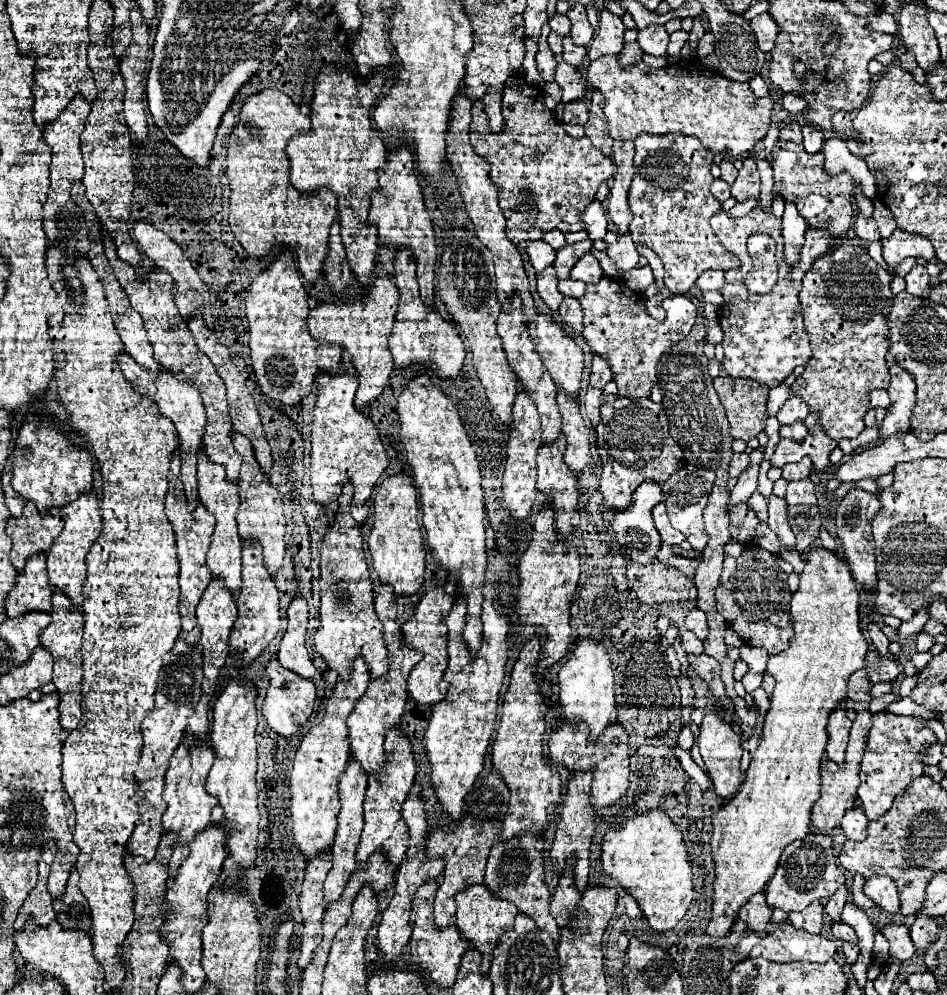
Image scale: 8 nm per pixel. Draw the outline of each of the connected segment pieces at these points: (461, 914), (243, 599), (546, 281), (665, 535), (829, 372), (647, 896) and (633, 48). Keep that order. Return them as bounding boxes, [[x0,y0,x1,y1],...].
[[456,884,518,974],[230,542,280,664],[538,266,564,312],[652,502,684,544],[792,240,894,442],[602,810,694,932],[618,42,642,66]]

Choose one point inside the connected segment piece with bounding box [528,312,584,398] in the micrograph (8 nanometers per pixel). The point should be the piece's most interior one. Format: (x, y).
(563, 359)

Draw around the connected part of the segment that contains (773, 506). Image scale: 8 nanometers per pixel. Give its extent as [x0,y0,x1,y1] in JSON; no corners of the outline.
[768,496,794,546]

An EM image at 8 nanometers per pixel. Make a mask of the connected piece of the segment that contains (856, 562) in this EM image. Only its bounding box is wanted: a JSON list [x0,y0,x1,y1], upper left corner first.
[836,490,880,588]

